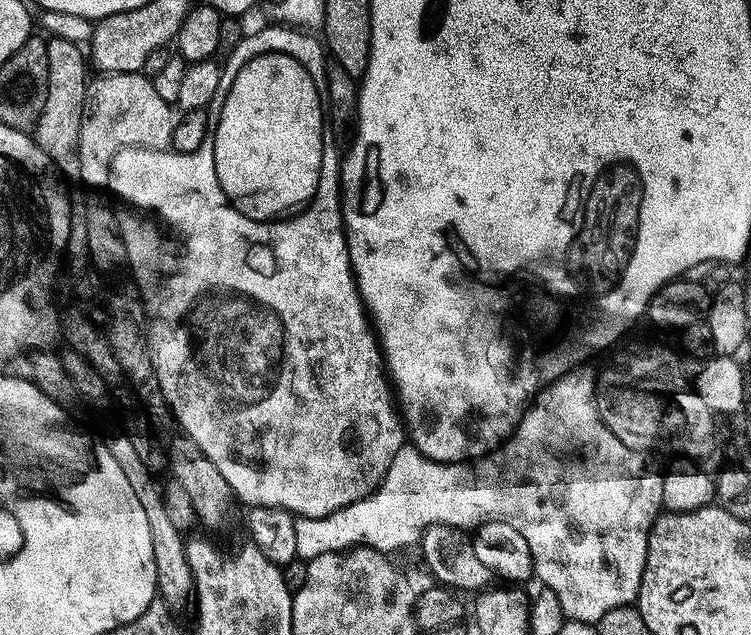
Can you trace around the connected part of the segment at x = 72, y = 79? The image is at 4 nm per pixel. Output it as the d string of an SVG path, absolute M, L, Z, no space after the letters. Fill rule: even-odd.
M48 40L48 93L46 106L42 110L42 118L38 122L34 139L40 149L52 161L52 167L61 177L74 182L80 180L79 140L80 127L84 121L84 113L90 91L89 61L82 53L81 45L69 40ZM85 60L85 61L84 61ZM64 175L64 176L63 176Z

